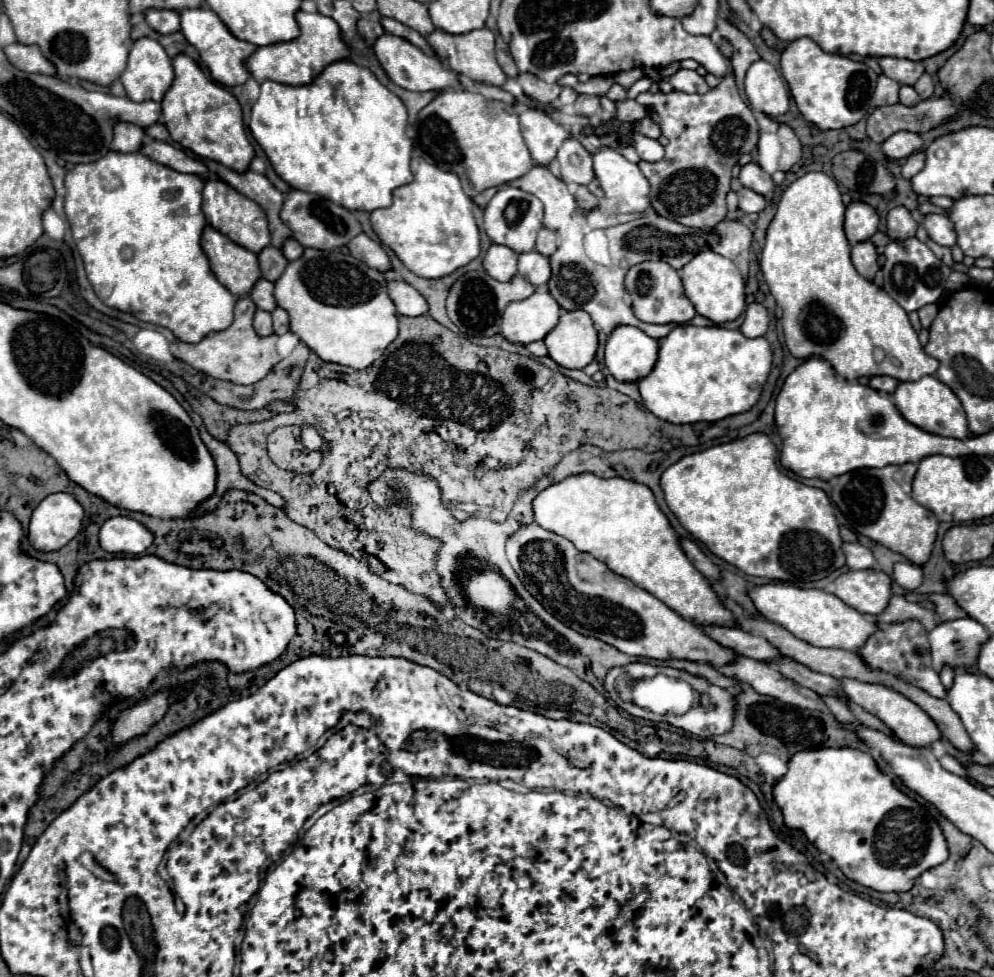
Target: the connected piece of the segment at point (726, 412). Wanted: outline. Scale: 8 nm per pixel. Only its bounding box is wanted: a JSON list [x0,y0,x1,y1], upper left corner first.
[637,324,771,424]

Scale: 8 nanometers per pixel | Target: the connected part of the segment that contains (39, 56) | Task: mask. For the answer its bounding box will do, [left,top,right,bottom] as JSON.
[5,42,59,78]

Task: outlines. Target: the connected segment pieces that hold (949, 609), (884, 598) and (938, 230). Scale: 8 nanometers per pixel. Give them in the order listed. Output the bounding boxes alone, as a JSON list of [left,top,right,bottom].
[[929,594,967,622],[835,570,891,614],[923,214,957,246]]

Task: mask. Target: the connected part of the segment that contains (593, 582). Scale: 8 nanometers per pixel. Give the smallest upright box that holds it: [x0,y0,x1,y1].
[507,522,737,666]

